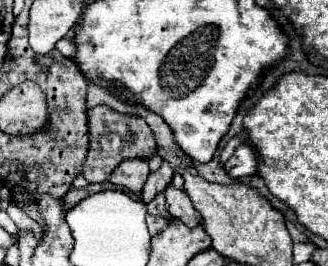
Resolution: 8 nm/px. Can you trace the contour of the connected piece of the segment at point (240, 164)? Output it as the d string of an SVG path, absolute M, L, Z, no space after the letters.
M242 145L240 149L236 149L234 155L230 157L230 161L224 165L224 171L232 179L254 175L256 173L256 153L254 153L254 149L250 145Z

